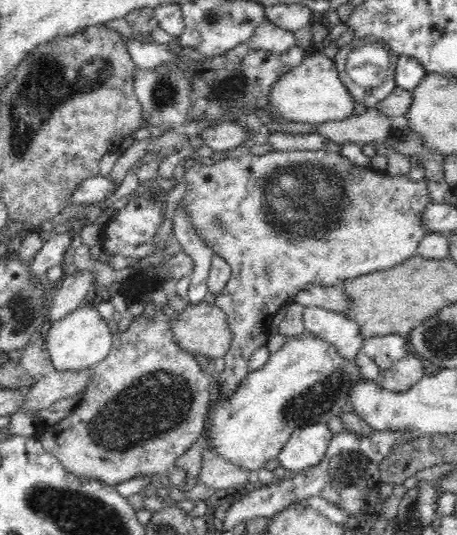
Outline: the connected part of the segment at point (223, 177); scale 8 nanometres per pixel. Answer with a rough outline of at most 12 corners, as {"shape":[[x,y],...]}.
{"shape":[[326,147],[185,169],[231,267],[230,396],[306,285],[434,234],[426,179]]}

